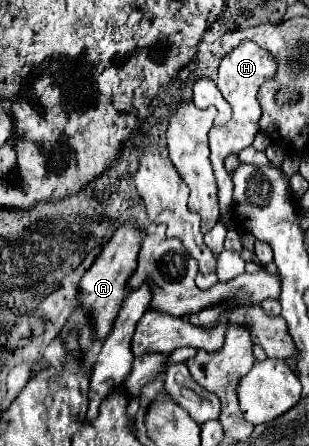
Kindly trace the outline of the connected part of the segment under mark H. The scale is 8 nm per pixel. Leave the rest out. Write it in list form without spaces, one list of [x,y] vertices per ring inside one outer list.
[[[244,41],[242,45],[238,45],[220,63],[216,85],[234,111],[228,125],[212,127],[208,133],[208,137],[210,137],[210,161],[212,161],[216,183],[218,183],[218,199],[220,199],[222,217],[230,217],[230,213],[232,213],[232,181],[224,169],[224,159],[228,155],[238,155],[242,149],[252,145],[252,141],[258,133],[258,123],[260,123],[260,115],[262,115],[262,109],[258,103],[258,91],[260,91],[262,83],[266,83],[274,77],[276,71],[278,71],[278,63],[274,63],[274,57],[266,49],[258,47],[252,41]]]

